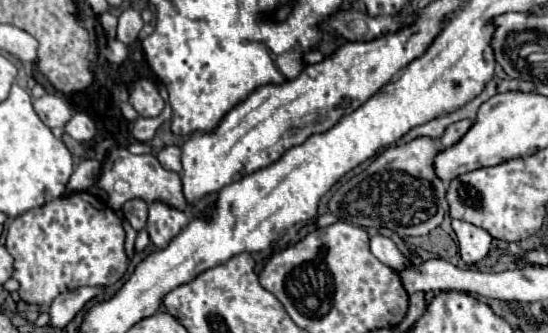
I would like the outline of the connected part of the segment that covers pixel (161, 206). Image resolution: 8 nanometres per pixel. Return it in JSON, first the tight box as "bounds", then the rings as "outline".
{"bounds":[146,202,190,248],"outline":[[[152,202],[148,206],[146,230],[156,248],[168,246],[168,242],[182,230],[182,226],[186,226],[186,222],[190,222],[186,212],[172,208],[164,202]]]}

